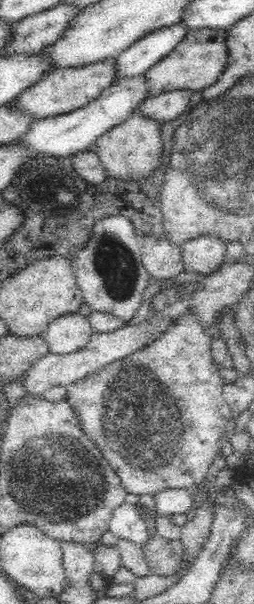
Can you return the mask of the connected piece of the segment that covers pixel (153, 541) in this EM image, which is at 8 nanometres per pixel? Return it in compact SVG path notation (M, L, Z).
M151 528L146 545L143 545L145 558L150 568L150 573L159 576L168 576L178 567L182 560L184 546L180 540L166 540L156 535Z

